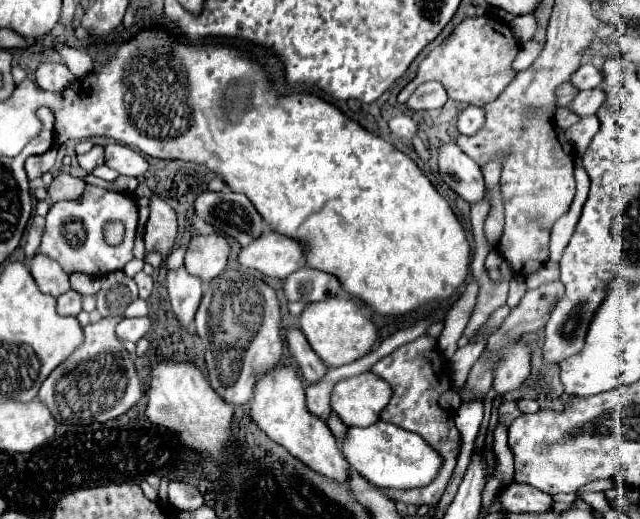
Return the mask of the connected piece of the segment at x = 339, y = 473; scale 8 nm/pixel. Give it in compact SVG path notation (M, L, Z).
M283 364L273 366L257 378L253 388L253 398L249 402L253 422L279 446L287 448L295 458L313 468L315 472L345 484L349 480L349 464L341 456L337 440L329 432L327 424L313 416L305 406L305 388L295 368L283 368Z

